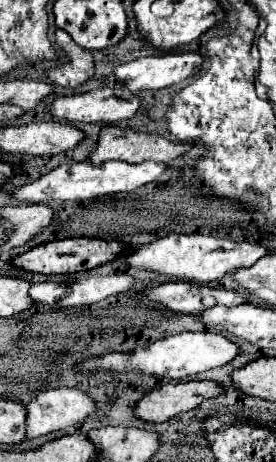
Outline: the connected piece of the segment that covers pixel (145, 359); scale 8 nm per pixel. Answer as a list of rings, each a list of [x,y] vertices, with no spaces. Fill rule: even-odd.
[[[203,331],[203,333],[181,333],[173,337],[165,337],[161,341],[155,341],[149,347],[135,347],[131,353],[109,353],[101,359],[87,359],[79,365],[81,371],[95,371],[95,369],[113,369],[119,373],[125,371],[141,371],[145,375],[157,375],[157,377],[169,377],[169,379],[189,379],[193,375],[205,373],[215,367],[223,367],[231,363],[241,349],[227,339],[225,335]]]

